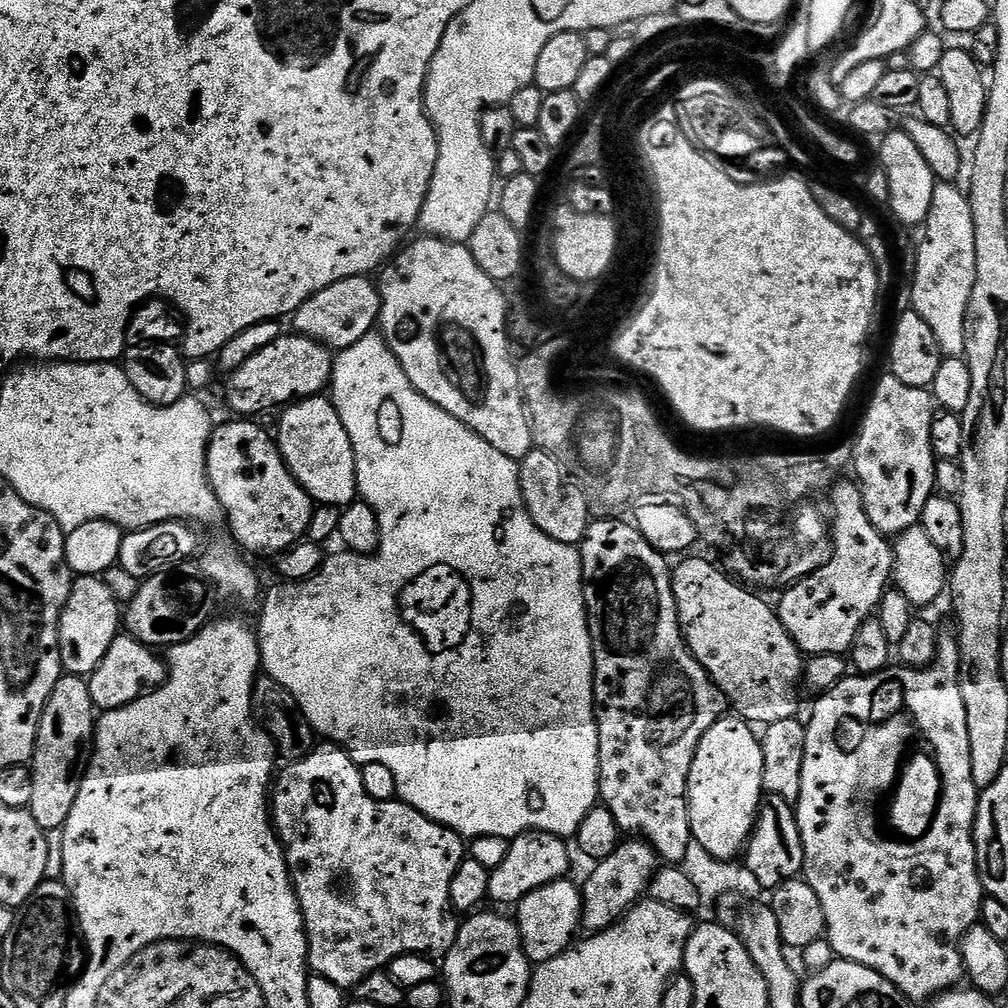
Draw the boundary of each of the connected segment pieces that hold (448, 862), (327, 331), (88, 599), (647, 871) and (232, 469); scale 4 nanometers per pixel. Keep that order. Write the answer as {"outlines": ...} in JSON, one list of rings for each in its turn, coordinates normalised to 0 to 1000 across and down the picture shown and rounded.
{"outlines":[[[[328,736],[318,737],[311,742],[304,752],[286,756],[277,763],[268,786],[268,809],[272,814],[274,828],[282,838],[282,850],[286,853],[286,868],[290,871],[290,881],[298,896],[302,908],[302,926],[306,929],[306,958],[313,967],[326,971],[337,981],[349,982],[359,970],[368,964],[384,961],[393,948],[402,948],[404,944],[414,944],[416,948],[439,950],[452,937],[452,928],[457,919],[453,906],[446,895],[446,875],[454,859],[462,852],[462,833],[450,823],[423,812],[406,798],[392,794],[372,794],[363,788],[359,780],[358,759],[346,754],[337,742]]],[[[348,274],[331,279],[327,284],[315,288],[289,314],[293,328],[297,332],[314,337],[326,347],[340,347],[351,343],[360,333],[366,332],[374,324],[377,316],[377,287],[368,282],[365,274]]],[[[75,571],[71,576],[69,593],[60,610],[60,656],[63,667],[68,671],[88,672],[91,666],[105,653],[105,645],[109,645],[109,637],[121,623],[121,600],[109,589],[109,581],[105,581],[102,573],[97,571]]],[[[630,831],[620,832],[605,847],[605,851],[594,854],[591,861],[580,873],[577,873],[577,911],[575,920],[580,926],[590,927],[601,923],[606,917],[613,917],[619,908],[642,886],[647,869],[653,860],[651,844]]],[[[230,415],[227,421],[222,421],[219,425],[217,422],[211,428],[206,439],[206,477],[224,516],[226,512],[230,532],[239,540],[237,543],[243,549],[259,548],[262,552],[273,553],[303,535],[302,527],[310,520],[312,497],[282,460],[271,430],[267,426],[265,429],[260,422],[254,420],[258,419],[250,415]]]]}

